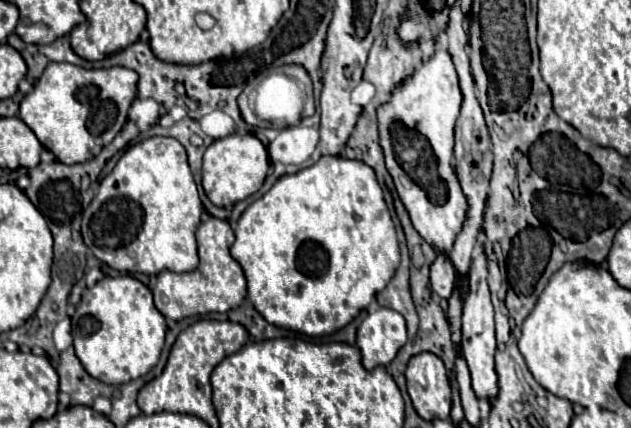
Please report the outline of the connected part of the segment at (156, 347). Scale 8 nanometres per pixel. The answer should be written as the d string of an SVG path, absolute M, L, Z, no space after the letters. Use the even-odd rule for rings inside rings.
M132 276L104 278L84 290L72 316L76 356L84 370L104 384L126 384L148 374L164 348L166 322L152 302L152 292Z

